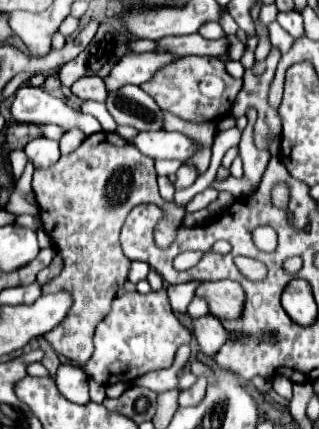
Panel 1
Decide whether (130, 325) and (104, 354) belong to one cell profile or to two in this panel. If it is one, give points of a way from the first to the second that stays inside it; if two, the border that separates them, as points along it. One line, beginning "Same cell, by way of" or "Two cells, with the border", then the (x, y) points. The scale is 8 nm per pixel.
Same cell, by way of (115, 339)

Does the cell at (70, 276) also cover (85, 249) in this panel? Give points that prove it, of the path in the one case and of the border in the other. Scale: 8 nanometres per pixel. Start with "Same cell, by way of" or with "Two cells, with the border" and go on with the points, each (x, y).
Same cell, by way of (82, 266)

